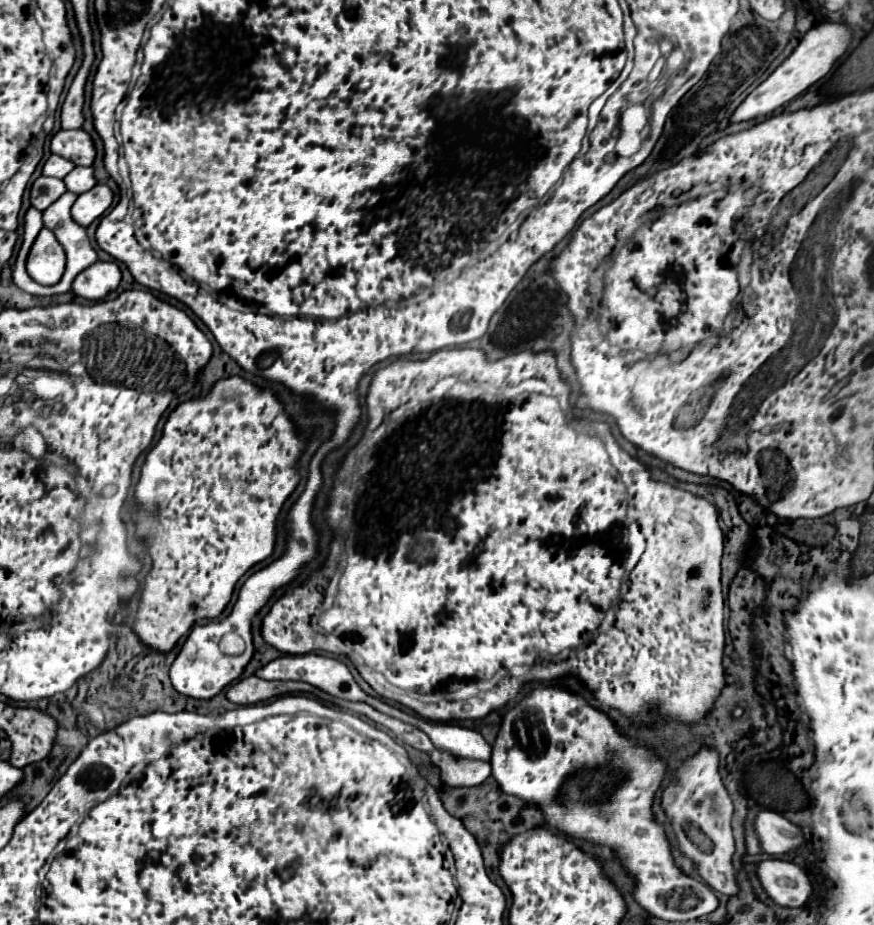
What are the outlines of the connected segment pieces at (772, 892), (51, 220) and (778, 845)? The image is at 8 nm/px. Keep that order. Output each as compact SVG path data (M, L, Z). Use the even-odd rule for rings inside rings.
M767 859L755 865L757 877L765 893L783 907L801 907L811 895L811 881L795 863L781 859Z
M63 193L63 197L57 199L57 203L49 205L49 209L43 211L43 225L47 229L51 229L57 237L57 241L61 243L61 247L65 249L67 255L67 269L61 277L61 281L57 285L51 285L51 295L57 293L67 293L71 289L71 281L75 279L75 275L79 275L83 269L87 269L89 265L93 265L97 261L97 253L91 247L85 227L77 225L71 219L71 205L77 199L77 195L73 193Z
M761 811L753 821L759 845L769 855L781 855L801 845L803 835L797 825L789 823L777 811Z

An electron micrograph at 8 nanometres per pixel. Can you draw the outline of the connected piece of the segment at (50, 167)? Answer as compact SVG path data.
M51 155L45 165L43 165L43 175L47 177L57 177L57 179L63 179L75 165L69 161L69 159L63 159L59 155Z

